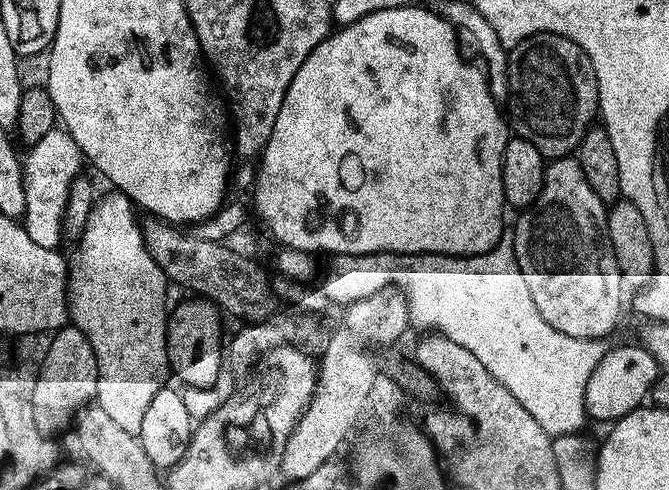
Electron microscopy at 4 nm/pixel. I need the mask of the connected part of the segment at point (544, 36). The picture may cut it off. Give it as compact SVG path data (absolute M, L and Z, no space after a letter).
M533 32L526 39L513 43L510 51L507 53L508 58L508 95L506 99L506 116L510 121L510 128L517 137L525 139L531 145L536 146L539 151L543 148L566 148L566 146L579 146L578 136L582 134L582 128L591 128L598 116L600 107L600 95L598 94L598 86L596 85L596 69L590 62L590 58L582 50L582 46L578 46L570 38L558 32Z

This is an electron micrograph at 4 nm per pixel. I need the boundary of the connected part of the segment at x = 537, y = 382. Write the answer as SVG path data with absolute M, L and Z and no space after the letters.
M511 235L501 236L500 243L480 256L438 256L424 258L419 262L408 262L405 268L391 268L384 264L385 257L336 256L332 269L324 276L324 296L339 306L347 306L362 298L370 298L384 288L397 287L408 300L408 323L413 329L428 328L433 333L446 337L450 342L462 346L490 375L514 396L520 405L542 426L547 436L557 437L576 434L586 424L584 399L590 374L594 366L602 362L606 351L604 340L575 340L547 324L526 290L526 278L518 270L516 255L512 249Z

